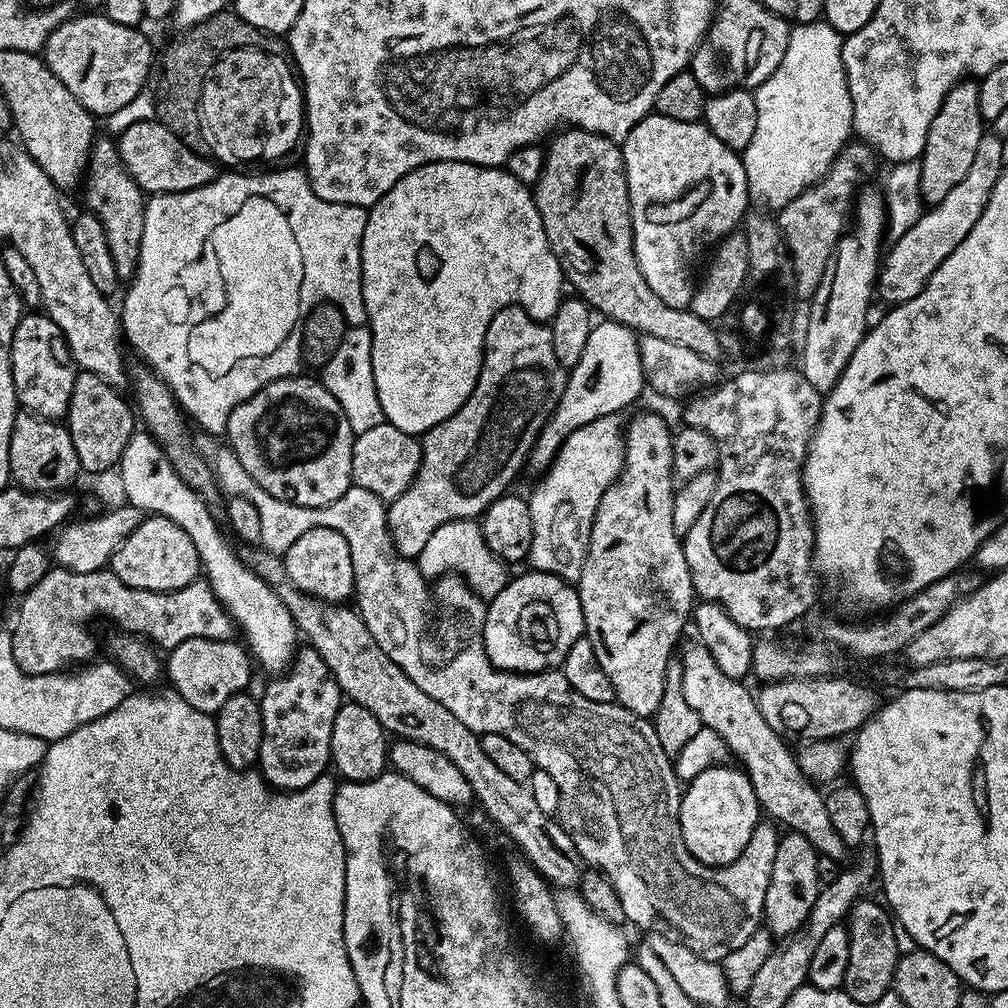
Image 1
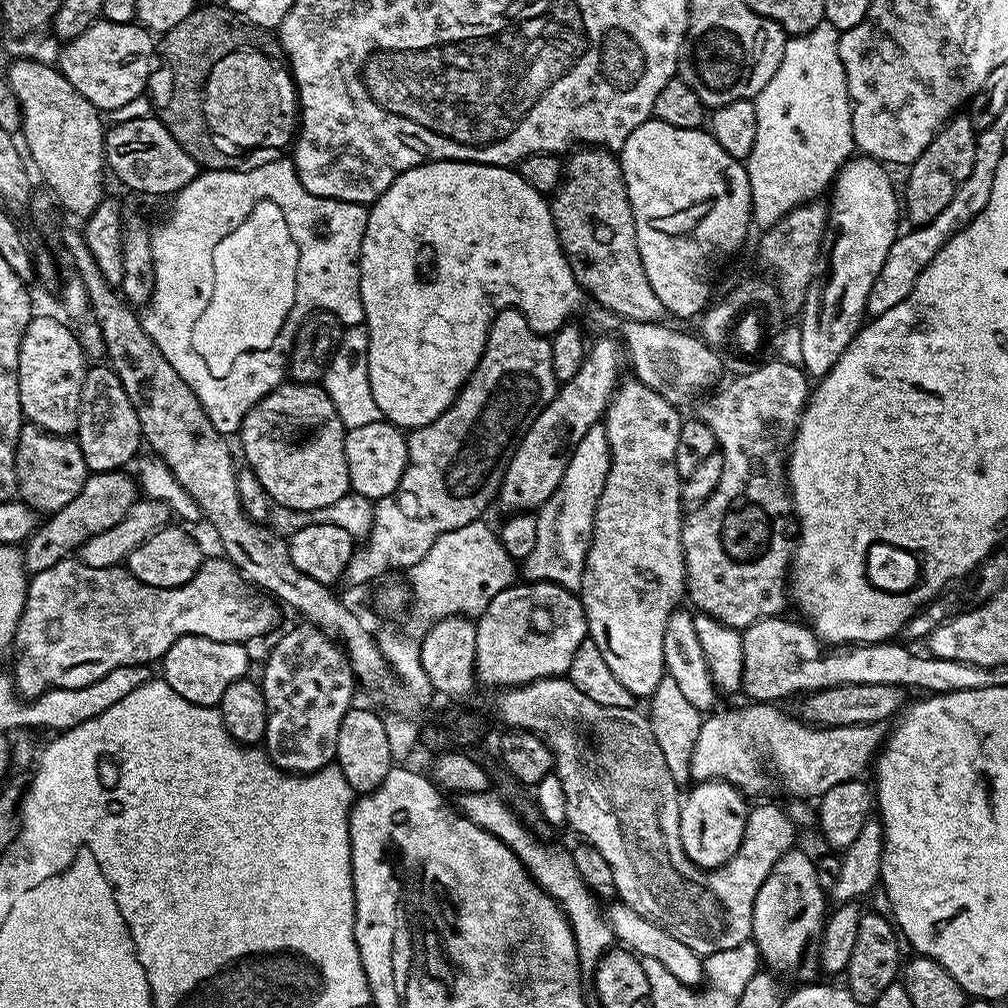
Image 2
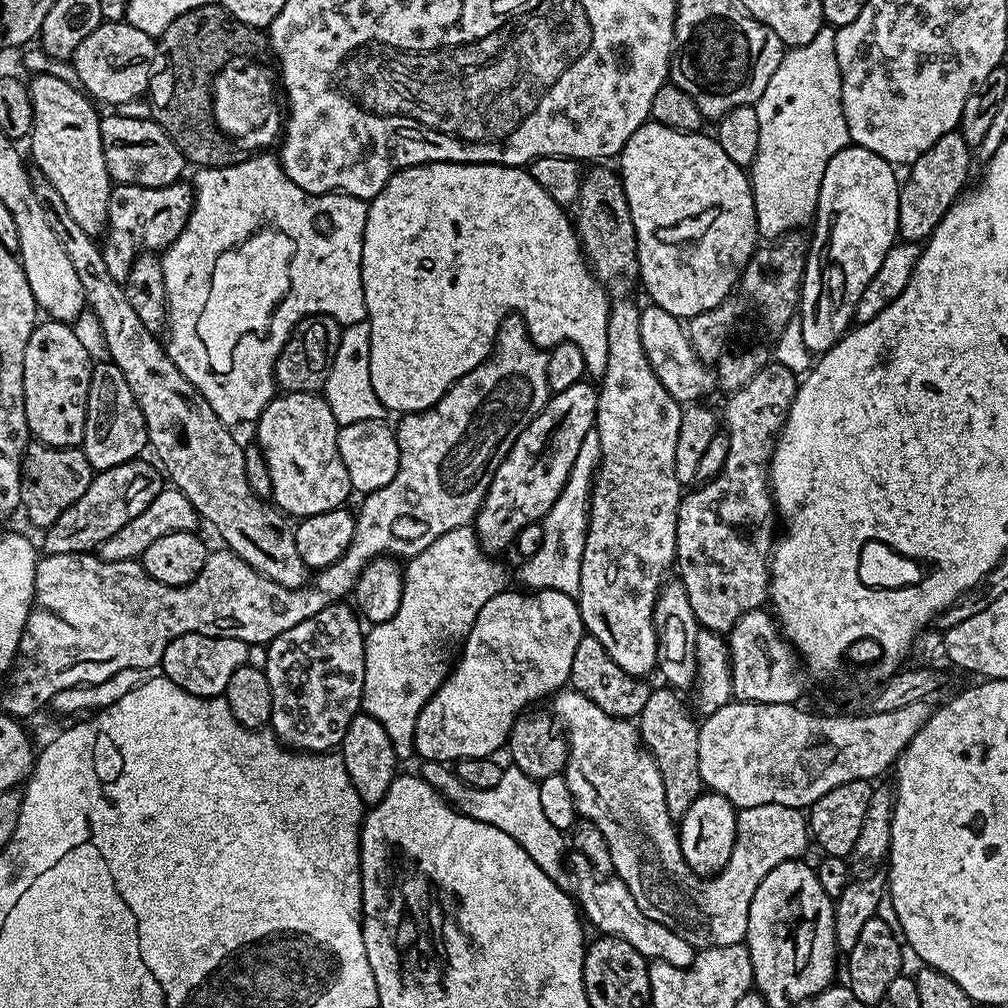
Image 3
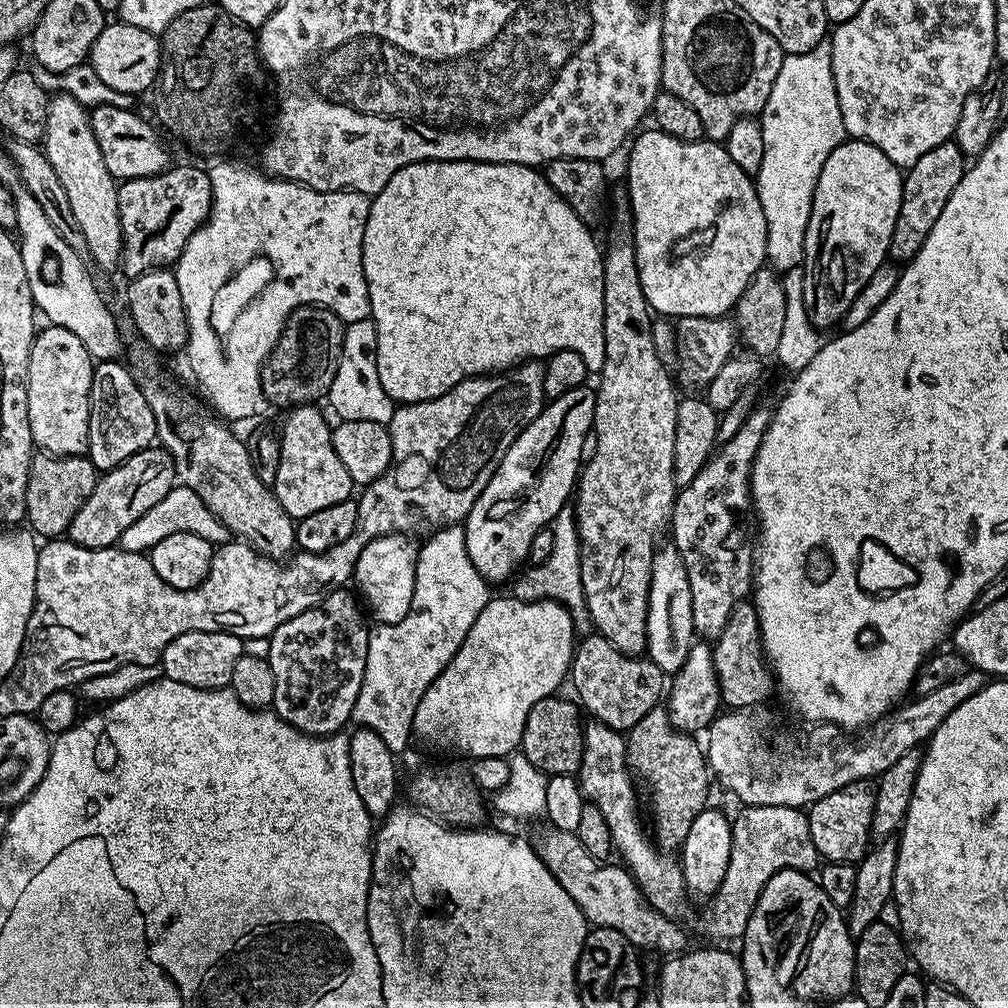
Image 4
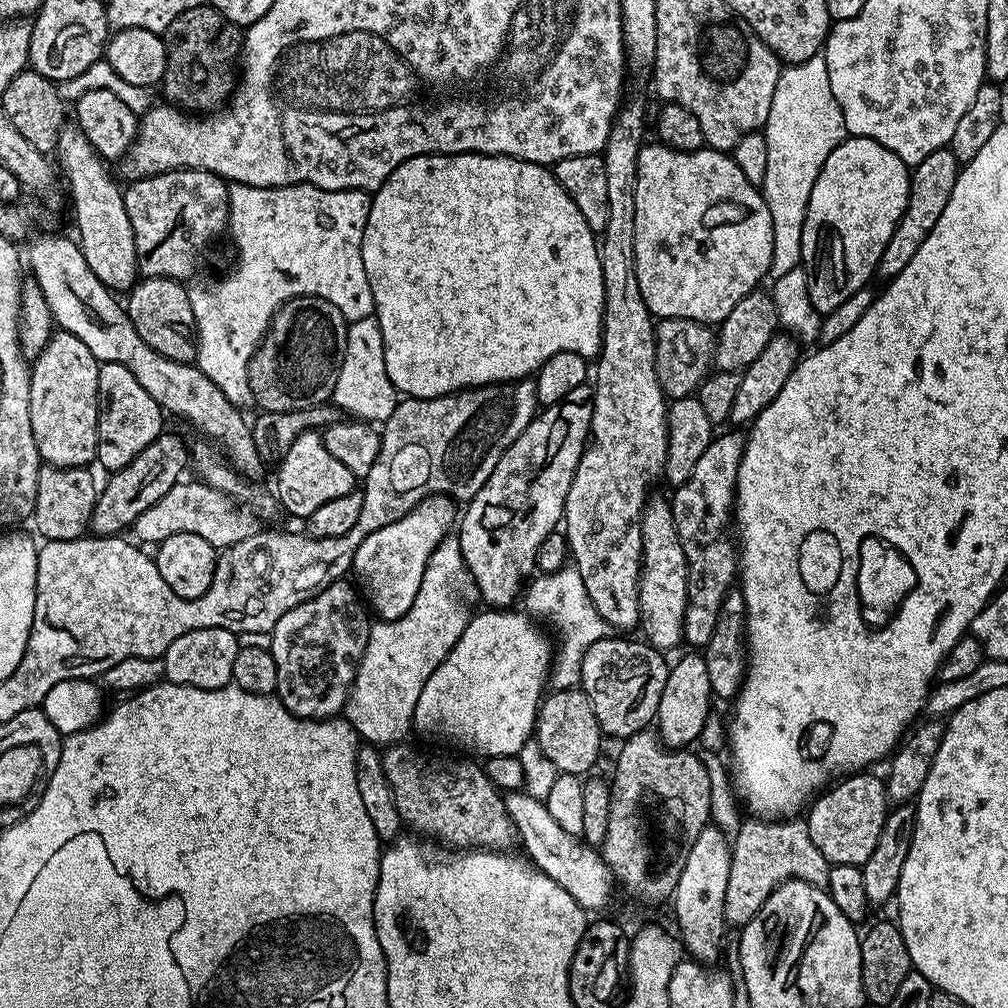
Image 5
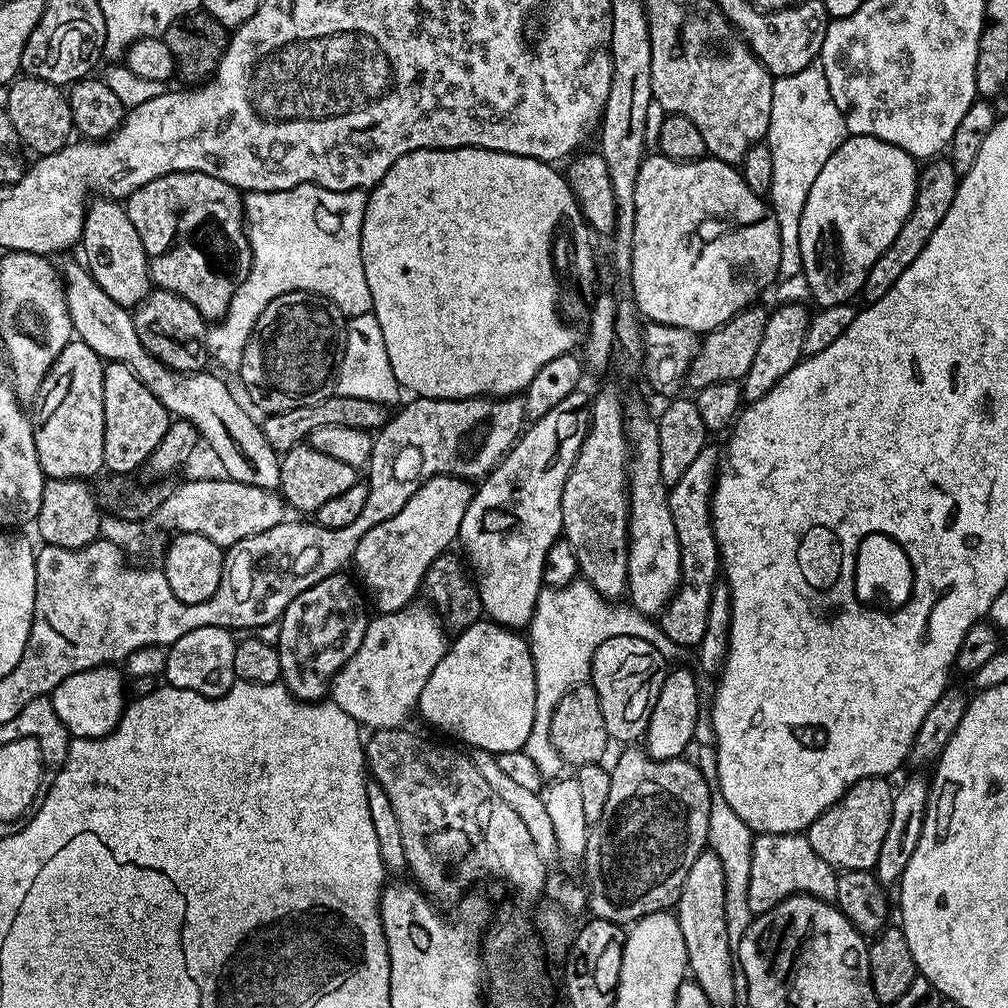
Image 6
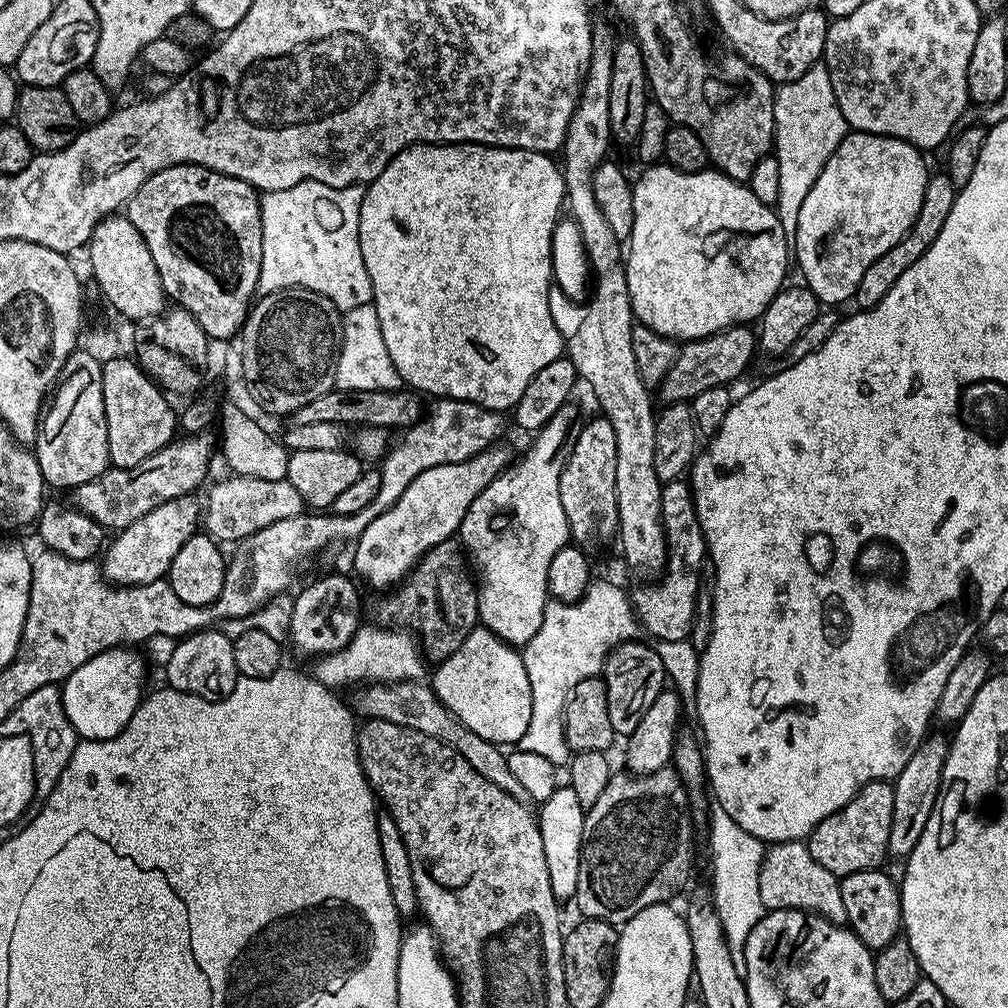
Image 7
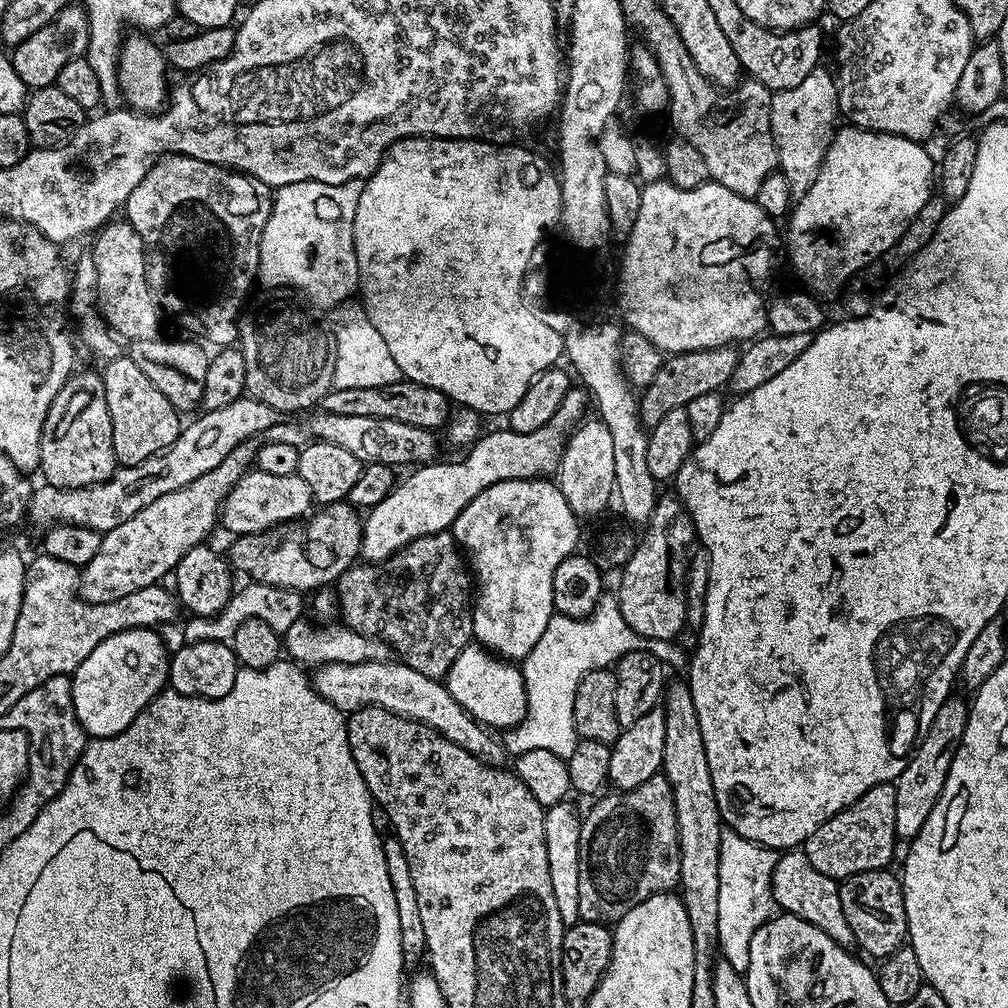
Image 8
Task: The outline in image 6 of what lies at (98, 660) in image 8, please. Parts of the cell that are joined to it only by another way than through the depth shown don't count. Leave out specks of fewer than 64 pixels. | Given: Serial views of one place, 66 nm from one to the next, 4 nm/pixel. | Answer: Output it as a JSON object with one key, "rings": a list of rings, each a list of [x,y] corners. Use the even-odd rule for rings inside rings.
{"rings":[[[119,667],[91,668],[66,678],[51,692],[54,714],[58,714],[58,718],[64,723],[69,737],[93,740],[116,729],[126,707],[124,680],[126,681],[125,673]]]}

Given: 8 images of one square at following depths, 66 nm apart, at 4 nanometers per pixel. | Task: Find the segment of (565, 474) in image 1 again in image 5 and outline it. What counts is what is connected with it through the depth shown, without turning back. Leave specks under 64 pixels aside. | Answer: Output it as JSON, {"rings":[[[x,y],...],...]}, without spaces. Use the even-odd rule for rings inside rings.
{"rings":[[[565,566],[557,572],[537,575],[527,585],[522,596],[522,604],[525,604],[523,607],[533,617],[541,621],[549,620],[556,627],[555,639],[558,641],[558,647],[555,649],[550,669],[551,687],[553,689],[577,687],[580,683],[582,658],[586,650],[594,646],[594,642],[603,640],[610,632],[608,623],[590,602],[590,594],[586,594],[586,582],[582,582],[582,574],[578,574],[575,566]],[[558,639],[560,639],[560,644]]]}

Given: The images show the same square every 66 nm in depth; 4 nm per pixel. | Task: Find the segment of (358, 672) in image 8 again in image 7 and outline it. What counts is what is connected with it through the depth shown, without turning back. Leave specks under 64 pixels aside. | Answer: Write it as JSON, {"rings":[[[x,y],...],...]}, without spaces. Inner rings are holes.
{"rings":[[[372,682],[359,690],[361,692],[350,700],[350,704],[361,717],[389,720],[403,728],[430,734],[430,738],[438,738],[443,744],[448,744],[458,754],[462,754],[462,758],[466,758],[466,762],[470,762],[470,766],[474,766],[474,770],[478,770],[478,774],[482,774],[486,782],[494,782],[494,786],[506,790],[506,794],[510,794],[515,800],[525,799],[522,785],[516,781],[514,774],[510,774],[505,749],[501,745],[491,744],[486,738],[478,738],[474,730],[467,728],[462,721],[456,719],[454,714],[450,714],[450,710],[446,710],[446,706],[442,706],[442,702],[427,683]]]}

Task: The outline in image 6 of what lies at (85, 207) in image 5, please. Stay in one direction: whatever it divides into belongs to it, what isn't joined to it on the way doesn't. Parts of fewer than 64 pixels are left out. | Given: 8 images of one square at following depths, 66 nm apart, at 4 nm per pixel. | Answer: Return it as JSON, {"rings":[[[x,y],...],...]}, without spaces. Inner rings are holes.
{"rings":[[[96,198],[89,203],[84,214],[83,248],[82,260],[88,273],[114,302],[132,310],[144,301],[150,291],[148,255],[144,253],[142,238],[138,238],[138,230],[134,230],[134,222],[130,222],[123,203],[111,198]]]}

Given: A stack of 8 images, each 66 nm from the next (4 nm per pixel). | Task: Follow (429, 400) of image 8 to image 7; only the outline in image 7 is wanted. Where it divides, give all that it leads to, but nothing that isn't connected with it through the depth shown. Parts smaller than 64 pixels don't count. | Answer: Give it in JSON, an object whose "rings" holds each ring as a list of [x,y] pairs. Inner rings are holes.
{"rings":[[[331,388],[326,394],[322,394],[322,398],[314,398],[314,402],[306,402],[306,406],[302,406],[296,412],[293,412],[290,420],[292,424],[298,426],[307,426],[313,422],[330,422],[341,426],[367,426],[370,428],[383,428],[385,430],[403,430],[412,427],[413,424],[422,419],[422,408],[420,412],[421,397],[412,390],[346,390],[345,388]]]}

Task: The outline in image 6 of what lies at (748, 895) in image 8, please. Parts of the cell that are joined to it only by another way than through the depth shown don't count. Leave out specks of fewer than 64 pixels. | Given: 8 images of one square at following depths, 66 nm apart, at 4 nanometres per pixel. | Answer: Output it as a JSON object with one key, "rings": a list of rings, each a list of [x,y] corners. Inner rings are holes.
{"rings":[[[711,743],[699,746],[694,762],[706,779],[707,789],[710,790],[710,814],[707,815],[708,848],[718,854],[722,862],[724,878],[724,905],[727,908],[727,936],[733,946],[739,945],[746,930],[754,919],[754,914],[749,910],[748,890],[750,874],[750,858],[752,856],[752,842],[754,833],[751,828],[742,822],[742,818],[726,798],[723,797],[721,786],[718,782],[717,754],[715,745]]]}

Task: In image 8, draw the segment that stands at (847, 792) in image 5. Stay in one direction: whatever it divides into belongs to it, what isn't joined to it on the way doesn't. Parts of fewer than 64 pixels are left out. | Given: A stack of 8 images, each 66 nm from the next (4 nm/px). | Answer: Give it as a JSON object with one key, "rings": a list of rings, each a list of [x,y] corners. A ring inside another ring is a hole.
{"rings":[[[895,783],[879,784],[866,790],[866,794],[862,794],[862,798],[858,798],[838,814],[831,816],[826,822],[822,822],[822,826],[818,826],[818,830],[814,830],[814,834],[810,834],[810,838],[802,845],[806,858],[810,858],[810,866],[814,866],[814,870],[822,870],[822,874],[826,874],[831,880],[837,882],[843,882],[846,877],[859,872],[887,869],[891,865],[888,863],[892,860],[892,851],[895,850],[896,844],[898,845],[896,827],[894,826],[895,793]]]}

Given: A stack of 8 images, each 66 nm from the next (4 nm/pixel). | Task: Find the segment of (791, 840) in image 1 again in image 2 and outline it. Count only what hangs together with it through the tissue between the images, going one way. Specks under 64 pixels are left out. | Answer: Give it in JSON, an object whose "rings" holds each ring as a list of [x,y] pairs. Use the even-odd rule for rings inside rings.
{"rings":[[[793,850],[782,854],[774,862],[774,870],[762,882],[758,898],[754,898],[754,918],[751,939],[758,946],[760,959],[773,973],[785,977],[797,976],[800,982],[808,982],[818,972],[818,948],[820,933],[824,930],[825,917],[812,897],[816,879],[813,857]]]}

